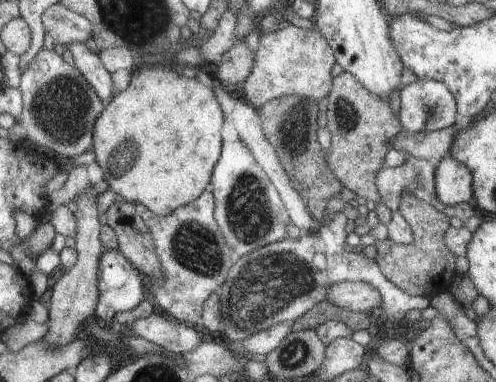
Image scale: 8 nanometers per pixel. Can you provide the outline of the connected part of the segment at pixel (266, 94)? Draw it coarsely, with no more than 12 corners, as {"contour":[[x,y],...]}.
{"contour":[[285,23],[260,36],[239,86],[251,106],[332,90],[325,36]]}

